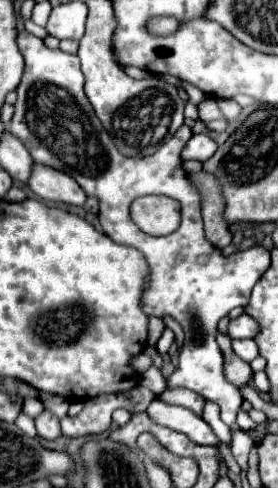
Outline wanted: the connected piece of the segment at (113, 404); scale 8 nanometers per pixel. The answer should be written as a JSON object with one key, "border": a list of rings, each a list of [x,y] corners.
{"border":[[[140,385],[128,393],[100,395],[96,399],[88,399],[84,409],[76,417],[64,417],[60,421],[62,433],[66,437],[86,437],[86,435],[103,433],[112,425],[114,409],[124,407],[130,413],[138,413],[138,411],[146,411],[154,399],[156,395],[150,389]]]}

